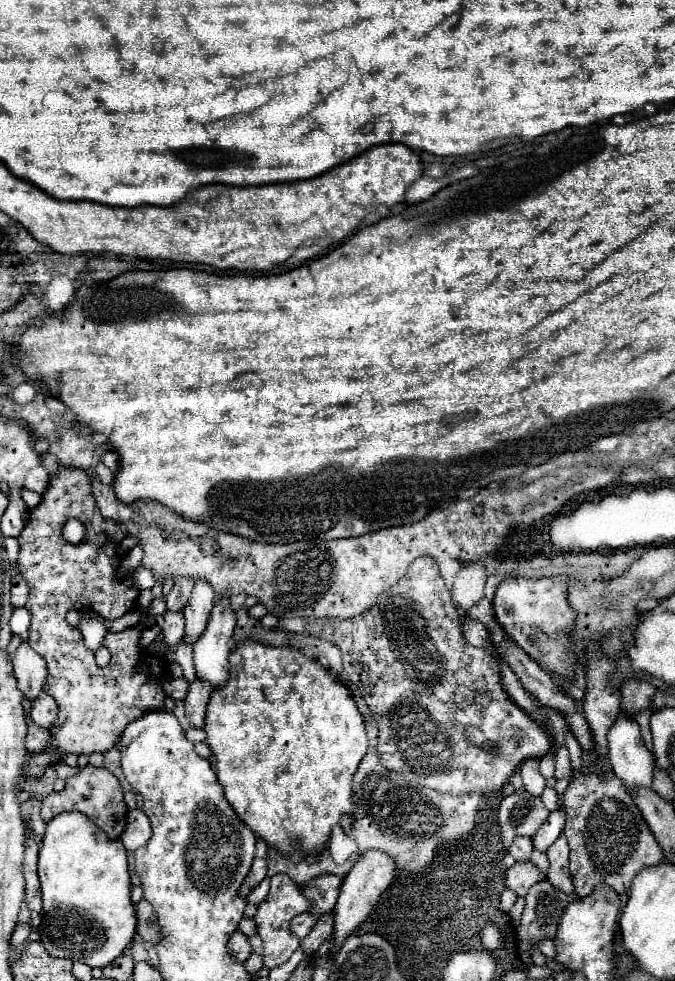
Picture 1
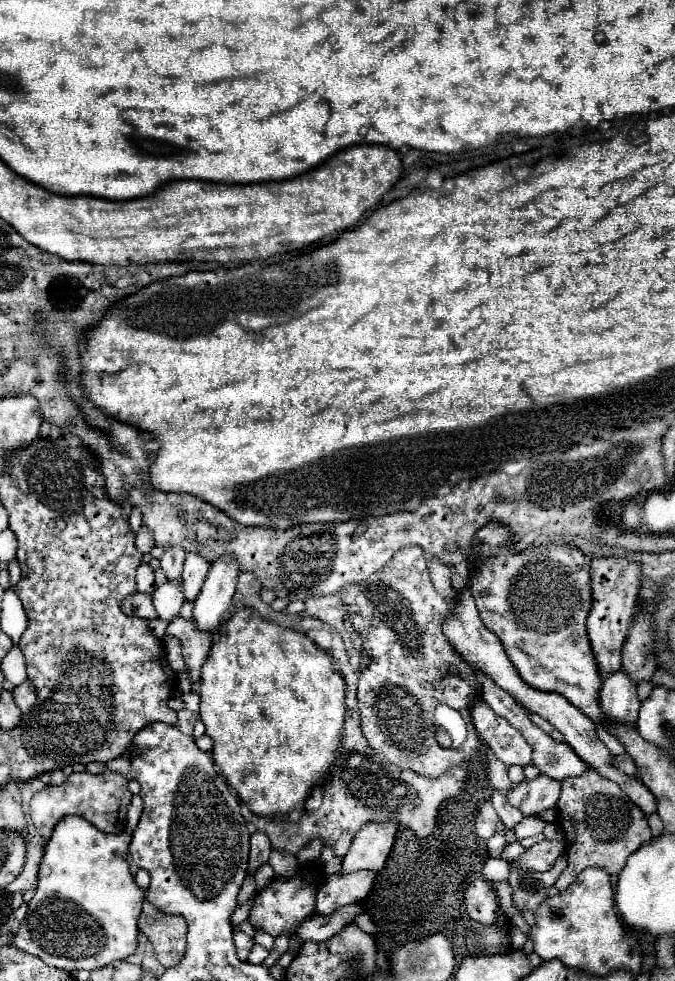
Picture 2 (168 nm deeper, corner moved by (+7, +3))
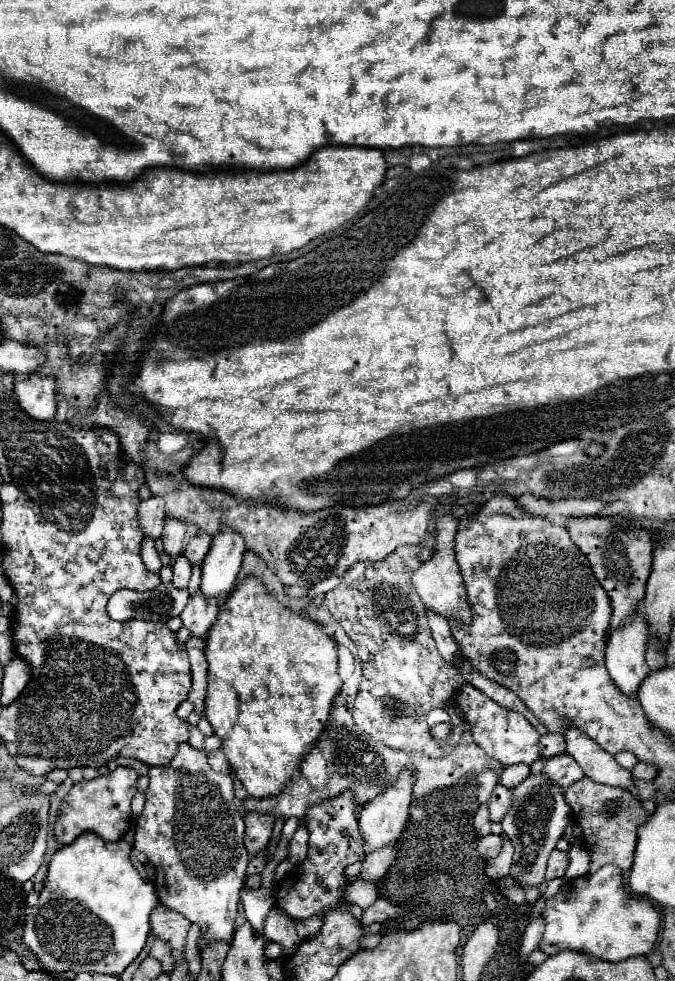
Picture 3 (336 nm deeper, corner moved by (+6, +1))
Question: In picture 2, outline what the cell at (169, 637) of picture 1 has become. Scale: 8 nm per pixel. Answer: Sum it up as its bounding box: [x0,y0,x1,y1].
[153,580,183,618]

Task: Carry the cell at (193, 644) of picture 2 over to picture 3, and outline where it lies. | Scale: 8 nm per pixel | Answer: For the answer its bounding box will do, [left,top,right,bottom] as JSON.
[180,590,218,638]

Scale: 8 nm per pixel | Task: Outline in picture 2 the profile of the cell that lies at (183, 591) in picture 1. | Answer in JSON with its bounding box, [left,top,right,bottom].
[161,548,185,580]

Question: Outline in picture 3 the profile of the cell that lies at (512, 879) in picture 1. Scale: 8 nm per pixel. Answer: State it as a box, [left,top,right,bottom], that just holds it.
[546,850,570,880]

